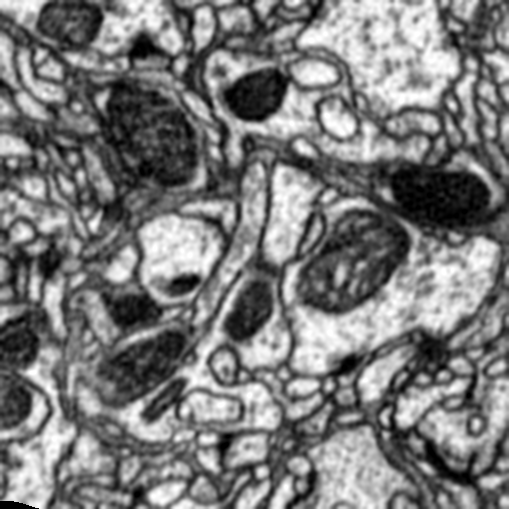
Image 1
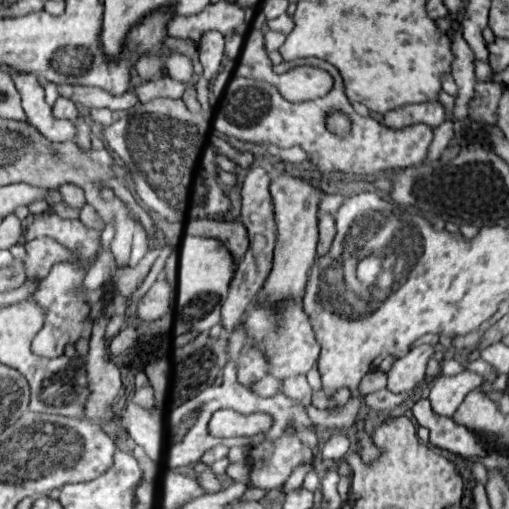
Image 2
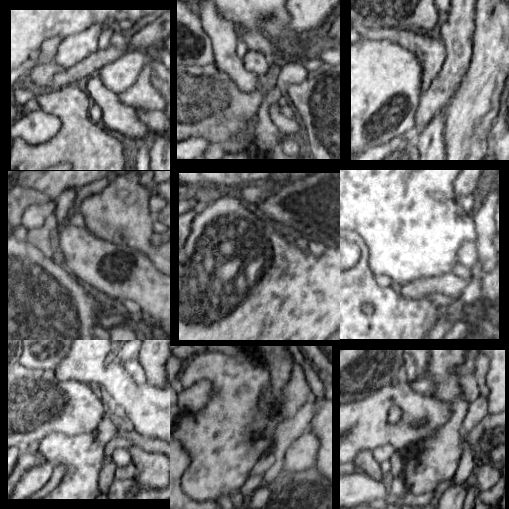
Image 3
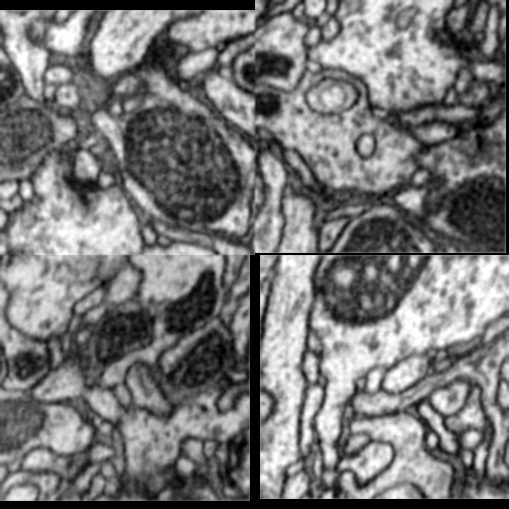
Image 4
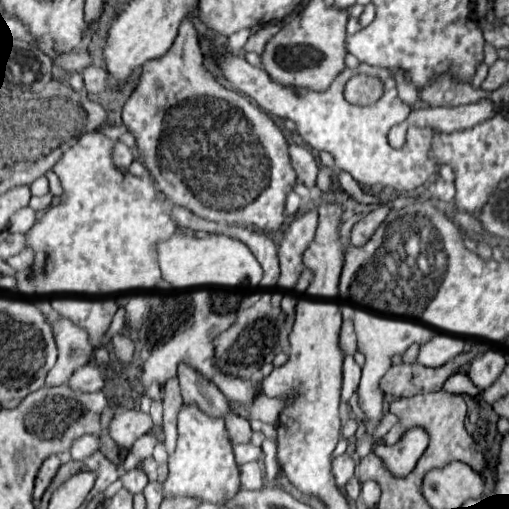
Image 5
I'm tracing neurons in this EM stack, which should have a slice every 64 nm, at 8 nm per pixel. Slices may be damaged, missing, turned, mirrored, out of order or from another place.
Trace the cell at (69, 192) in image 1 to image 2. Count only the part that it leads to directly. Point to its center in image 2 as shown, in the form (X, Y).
(91, 219)

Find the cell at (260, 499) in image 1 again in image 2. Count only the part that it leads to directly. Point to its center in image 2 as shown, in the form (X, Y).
(296, 508)

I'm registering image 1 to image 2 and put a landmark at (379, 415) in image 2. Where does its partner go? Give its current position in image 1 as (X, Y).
(342, 413)

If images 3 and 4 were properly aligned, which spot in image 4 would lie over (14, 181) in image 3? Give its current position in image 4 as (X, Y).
(165, 35)

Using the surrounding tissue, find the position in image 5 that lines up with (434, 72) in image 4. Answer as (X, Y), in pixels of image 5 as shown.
(465, 58)

